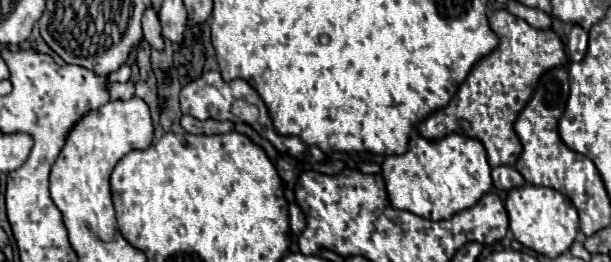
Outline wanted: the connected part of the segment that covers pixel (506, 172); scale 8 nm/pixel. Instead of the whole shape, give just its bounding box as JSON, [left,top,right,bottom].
[491,166,525,190]

